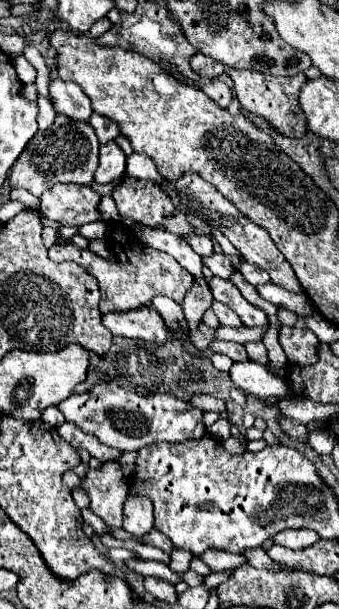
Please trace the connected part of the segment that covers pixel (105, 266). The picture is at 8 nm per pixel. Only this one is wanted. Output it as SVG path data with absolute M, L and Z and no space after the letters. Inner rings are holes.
M115 230L113 232L113 252L115 252L117 262L107 262L105 258L95 256L89 250L81 250L81 248L75 248L73 244L65 244L57 240L49 248L49 258L53 262L73 260L87 274L95 276L95 280L99 284L99 292L101 292L101 302L99 302L101 312L125 312L125 310L141 308L141 306L149 304L155 294L165 294L173 300L181 302L185 298L187 290L193 286L193 276L183 266L179 266L179 262L173 256L145 246L133 232L127 234L127 230L121 230L121 232Z

